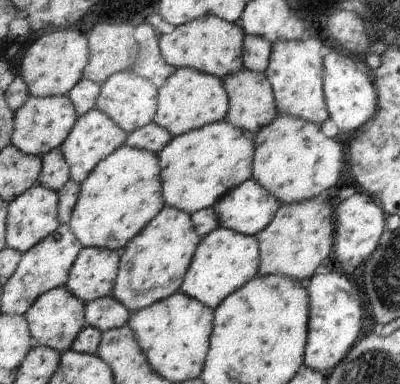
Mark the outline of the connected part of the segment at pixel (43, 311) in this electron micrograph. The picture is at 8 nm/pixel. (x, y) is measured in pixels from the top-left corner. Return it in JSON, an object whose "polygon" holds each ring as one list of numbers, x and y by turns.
{"polygon":[[65,286,44,294,24,316,36,345,52,348,61,354,72,349,75,339,88,327,86,305,87,303,72,295]]}

